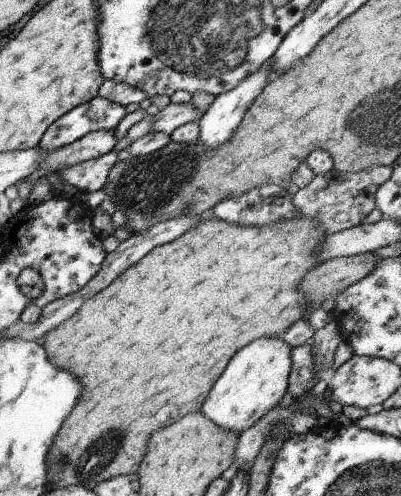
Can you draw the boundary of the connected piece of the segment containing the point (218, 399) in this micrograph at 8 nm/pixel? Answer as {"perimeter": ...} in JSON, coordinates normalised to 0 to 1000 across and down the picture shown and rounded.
{"perimeter":[[[696,675],[631,685],[621,698],[596,706],[511,802],[501,823],[511,843],[591,877],[641,855],[661,835],[691,823],[713,794],[726,712],[726,698]]]}

